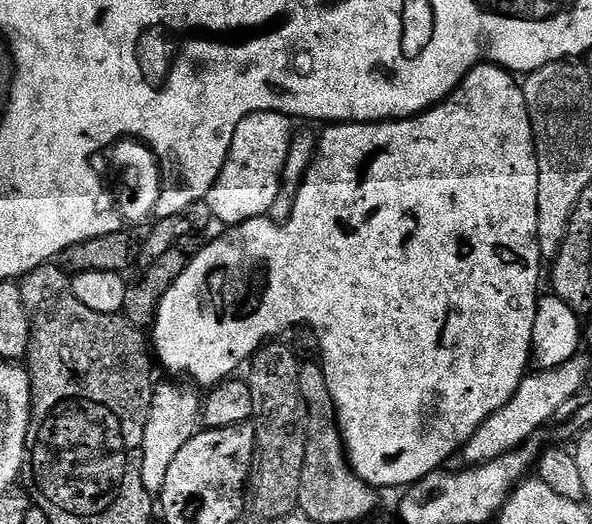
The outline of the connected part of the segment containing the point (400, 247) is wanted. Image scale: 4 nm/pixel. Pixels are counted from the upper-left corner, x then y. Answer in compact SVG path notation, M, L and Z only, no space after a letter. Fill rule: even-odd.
M481 63L477 67L472 67L467 73L467 77L455 90L445 99L445 102L437 104L435 107L415 115L411 119L390 119L387 123L334 123L324 128L325 132L321 135L321 140L317 143L317 152L313 155L313 160L309 163L309 168L305 171L305 176L301 179L301 184L297 187L297 196L293 199L293 208L289 211L289 220L286 223L276 223L273 217L262 217L236 223L234 227L222 230L222 235L218 239L213 239L201 252L190 258L189 263L179 273L179 277L167 289L163 301L157 310L157 318L153 321L151 328L151 343L155 348L156 358L170 371L170 376L190 375L194 379L192 382L198 388L208 389L214 387L216 383L222 383L225 379L236 376L241 366L248 364L253 356L261 350L266 341L272 340L277 331L277 323L286 323L289 329L298 325L312 328L319 337L320 362L325 368L327 377L327 389L331 389L331 397L337 406L337 423L341 426L341 438L345 444L345 453L349 457L349 466L363 482L369 484L374 489L381 487L401 487L408 488L422 479L423 473L433 473L441 467L453 454L464 448L465 443L487 421L487 417L494 415L503 405L507 405L515 397L515 391L524 381L527 372L531 367L532 351L532 330L535 327L535 317L539 290L537 286L541 283L541 263L543 256L539 245L539 165L537 164L537 154L533 144L533 130L531 129L531 117L527 113L525 104L525 92L522 84L517 83L512 74L504 67L497 67L494 63Z

